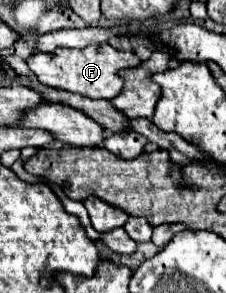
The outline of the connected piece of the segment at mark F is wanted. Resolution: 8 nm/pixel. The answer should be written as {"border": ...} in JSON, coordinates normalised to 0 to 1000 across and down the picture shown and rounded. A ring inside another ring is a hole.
{"border":[[[482,147],[394,154],[376,167],[252,160],[235,181],[146,181],[119,201],[119,222],[164,256],[173,283],[243,304],[323,311],[394,338],[482,338],[482,345],[535,317],[544,270],[527,263],[527,242],[562,229],[606,229],[615,215],[624,201],[588,174],[527,174]]]}

